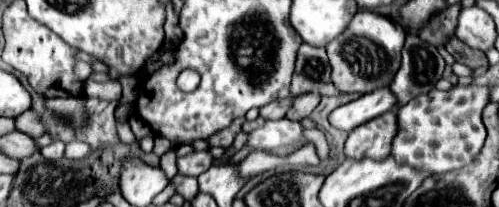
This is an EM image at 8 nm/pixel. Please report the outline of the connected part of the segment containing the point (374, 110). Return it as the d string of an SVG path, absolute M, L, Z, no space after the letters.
M388 87L374 89L372 93L362 95L360 99L334 109L330 113L328 121L330 121L330 125L334 125L342 131L352 131L358 125L390 111L394 105L396 105L396 97L392 97L392 91Z

